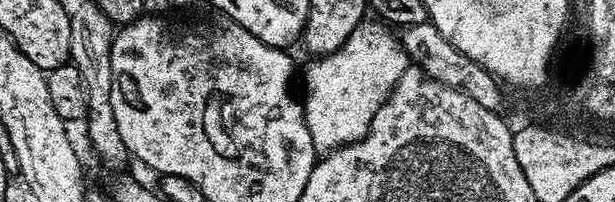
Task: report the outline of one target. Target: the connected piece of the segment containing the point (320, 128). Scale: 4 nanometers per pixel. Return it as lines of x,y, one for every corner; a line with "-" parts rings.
366,19
355,27
355,31
351,31
339,51
316,58
312,62
314,65
306,71
303,96
305,122
318,154
324,155
332,149
363,139
371,127
371,119
375,119
375,111
383,107
403,71
410,68
405,48
388,31
380,20

